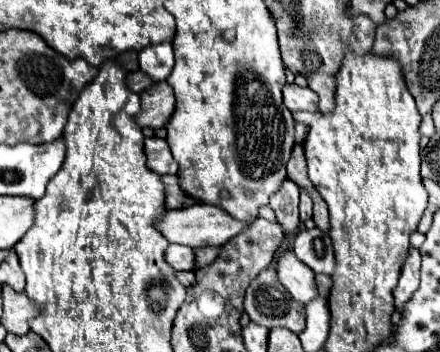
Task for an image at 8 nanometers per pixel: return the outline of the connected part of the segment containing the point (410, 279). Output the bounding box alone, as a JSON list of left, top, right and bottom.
[394,249,420,311]

